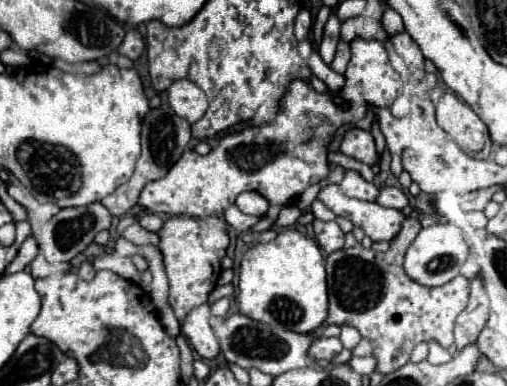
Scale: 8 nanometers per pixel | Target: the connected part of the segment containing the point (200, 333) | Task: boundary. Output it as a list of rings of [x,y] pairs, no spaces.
[[[209,304],[193,308],[193,312],[189,312],[189,316],[185,316],[185,320],[181,322],[181,330],[203,360],[211,361],[217,357],[219,340],[209,326]]]

